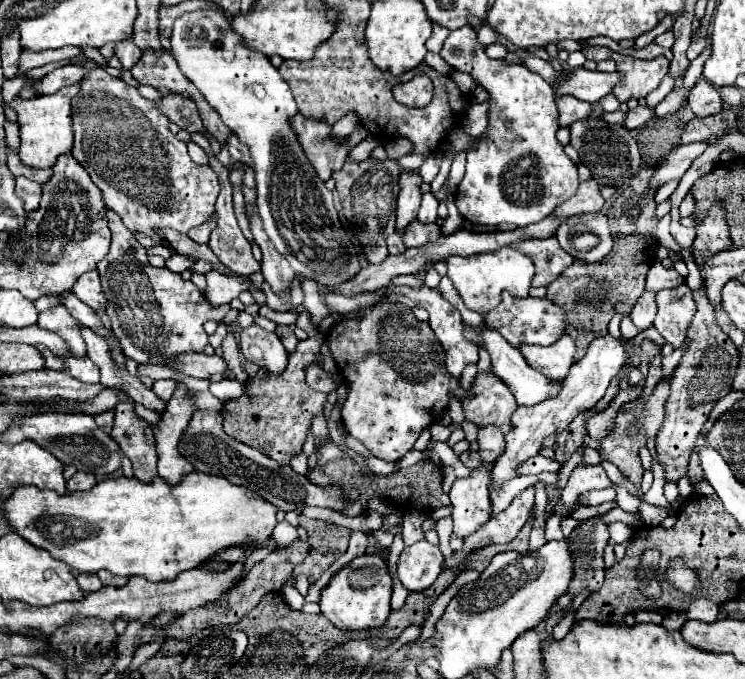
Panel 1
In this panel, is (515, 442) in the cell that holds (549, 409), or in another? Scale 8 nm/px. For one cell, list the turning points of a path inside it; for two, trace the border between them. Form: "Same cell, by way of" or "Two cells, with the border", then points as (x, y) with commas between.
Same cell, by way of (528, 421)

